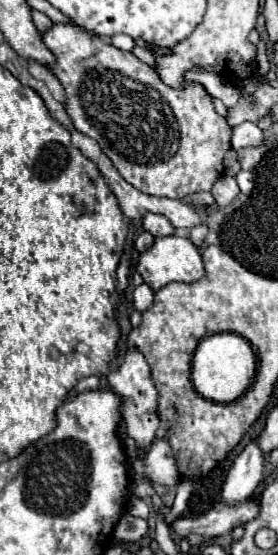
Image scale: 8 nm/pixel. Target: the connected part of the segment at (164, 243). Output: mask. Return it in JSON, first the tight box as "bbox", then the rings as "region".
{"bbox":[136,235,204,291],"region":[[[180,235],[160,237],[154,241],[154,245],[146,253],[140,255],[136,269],[144,277],[144,283],[148,283],[152,287],[152,291],[158,291],[164,285],[174,283],[174,281],[194,283],[204,277],[204,265],[202,265],[202,257],[198,253],[200,251],[194,247],[194,243],[188,237],[180,237]]]}

